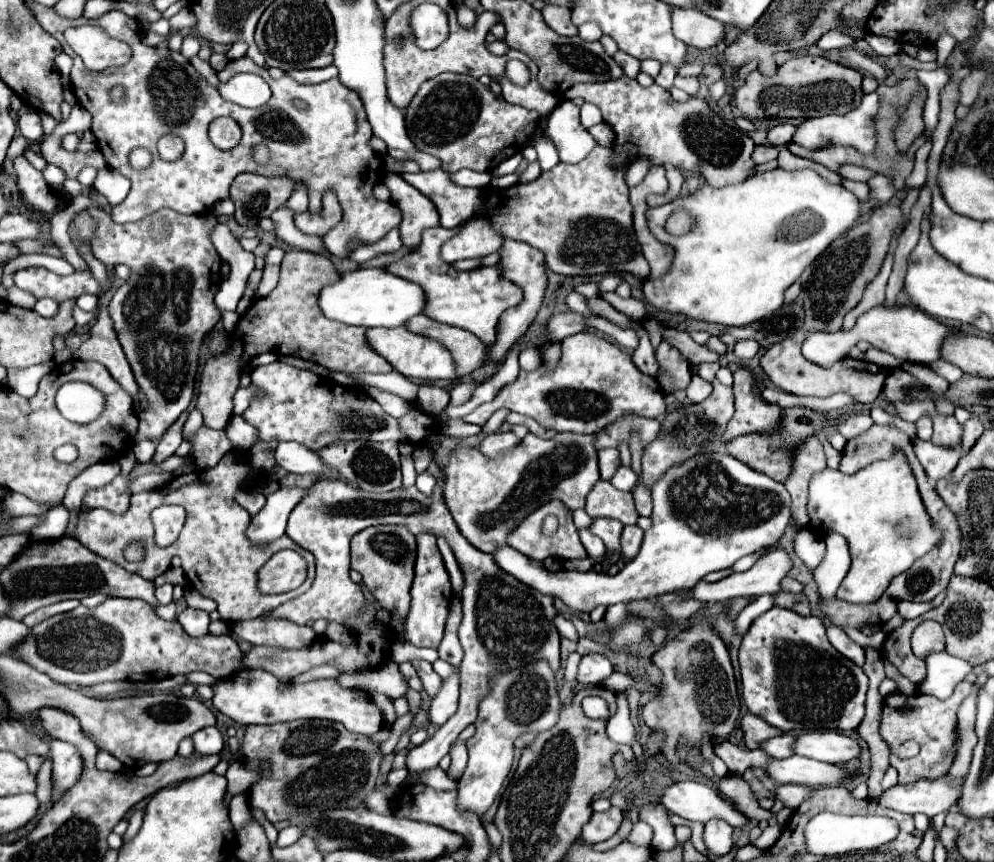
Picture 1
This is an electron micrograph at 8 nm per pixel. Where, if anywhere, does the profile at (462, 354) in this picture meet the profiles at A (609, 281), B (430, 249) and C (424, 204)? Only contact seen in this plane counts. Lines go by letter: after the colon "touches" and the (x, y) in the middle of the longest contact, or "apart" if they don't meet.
A: apart
B: touches (456, 326)
C: apart

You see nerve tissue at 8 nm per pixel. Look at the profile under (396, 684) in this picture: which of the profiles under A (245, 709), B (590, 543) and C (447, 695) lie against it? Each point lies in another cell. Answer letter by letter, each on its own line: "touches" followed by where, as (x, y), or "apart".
A: touches (351, 687)
B: apart
C: apart

